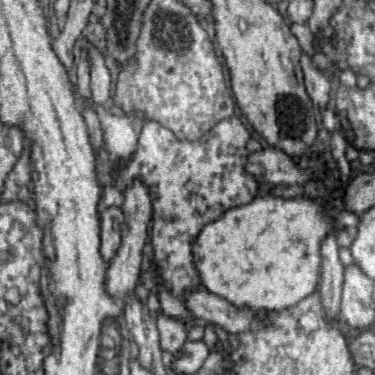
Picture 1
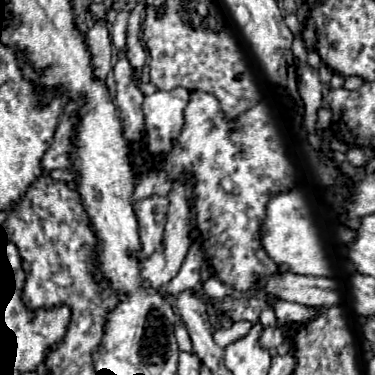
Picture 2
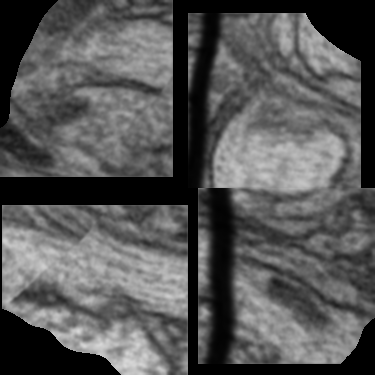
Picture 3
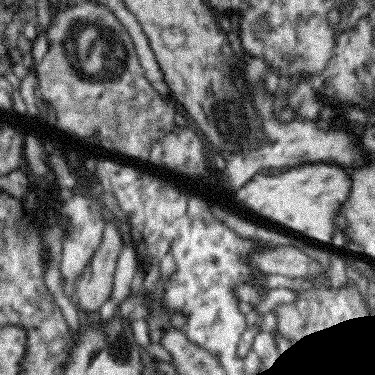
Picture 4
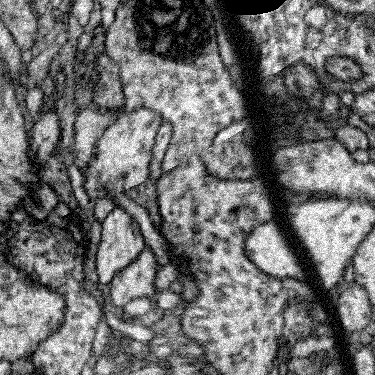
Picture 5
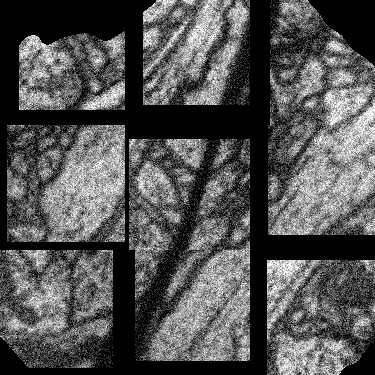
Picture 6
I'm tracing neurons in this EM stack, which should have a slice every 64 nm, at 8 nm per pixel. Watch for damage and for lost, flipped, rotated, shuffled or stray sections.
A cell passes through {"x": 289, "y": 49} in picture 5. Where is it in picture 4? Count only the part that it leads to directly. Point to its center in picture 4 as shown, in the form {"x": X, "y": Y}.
{"x": 291, "y": 28}

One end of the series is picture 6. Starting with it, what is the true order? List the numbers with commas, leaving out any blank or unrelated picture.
6, 3, 1, 2, 4, 5

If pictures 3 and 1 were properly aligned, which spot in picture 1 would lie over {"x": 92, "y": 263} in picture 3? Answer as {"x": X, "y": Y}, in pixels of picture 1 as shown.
{"x": 39, "y": 98}

